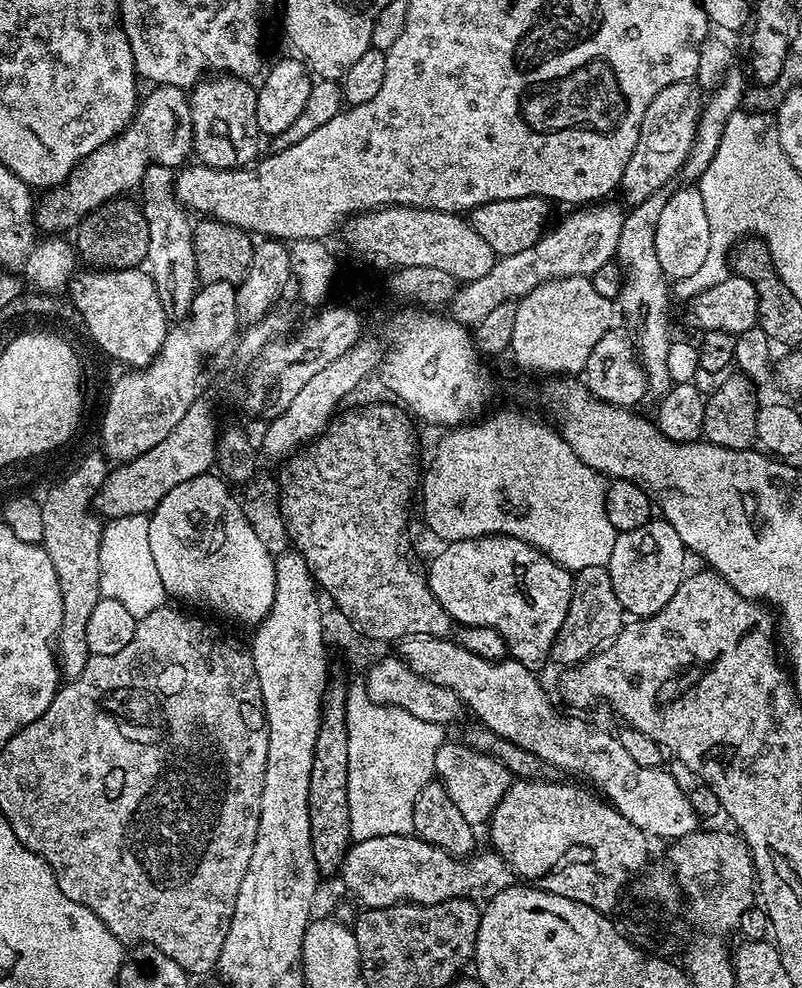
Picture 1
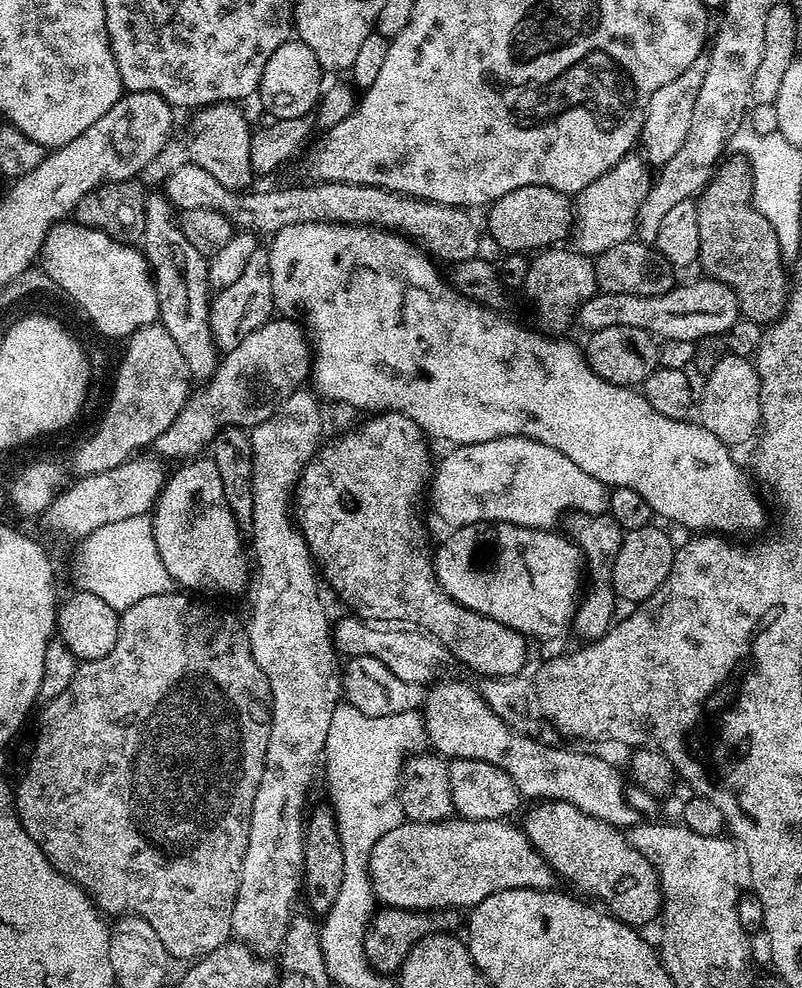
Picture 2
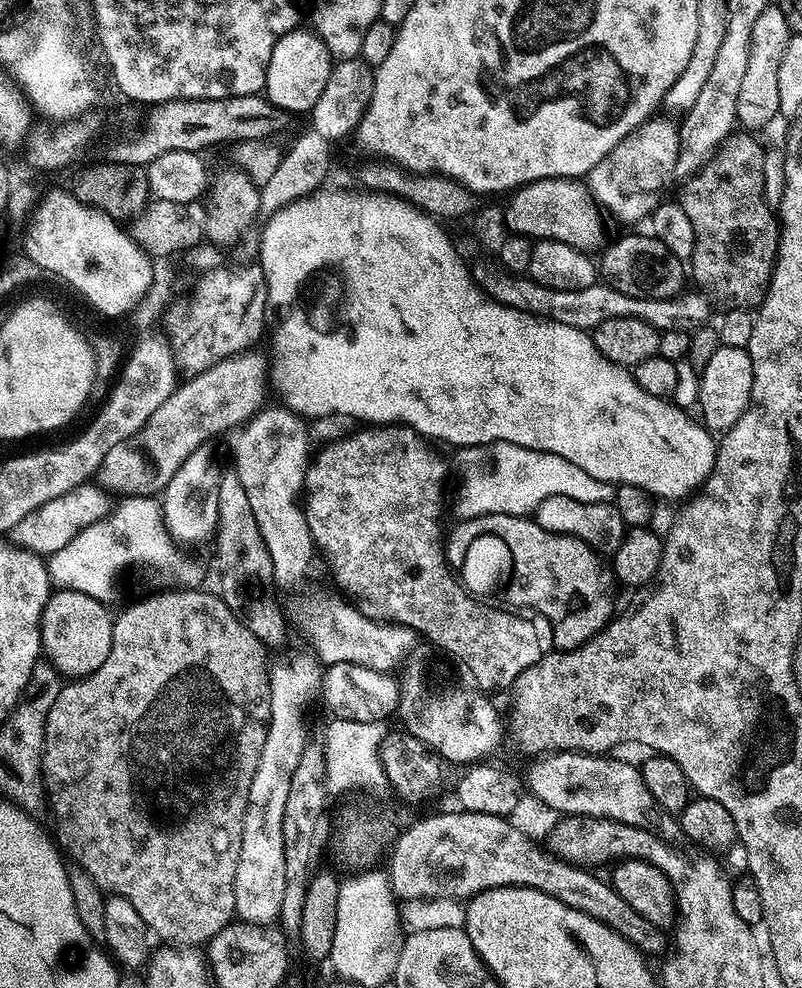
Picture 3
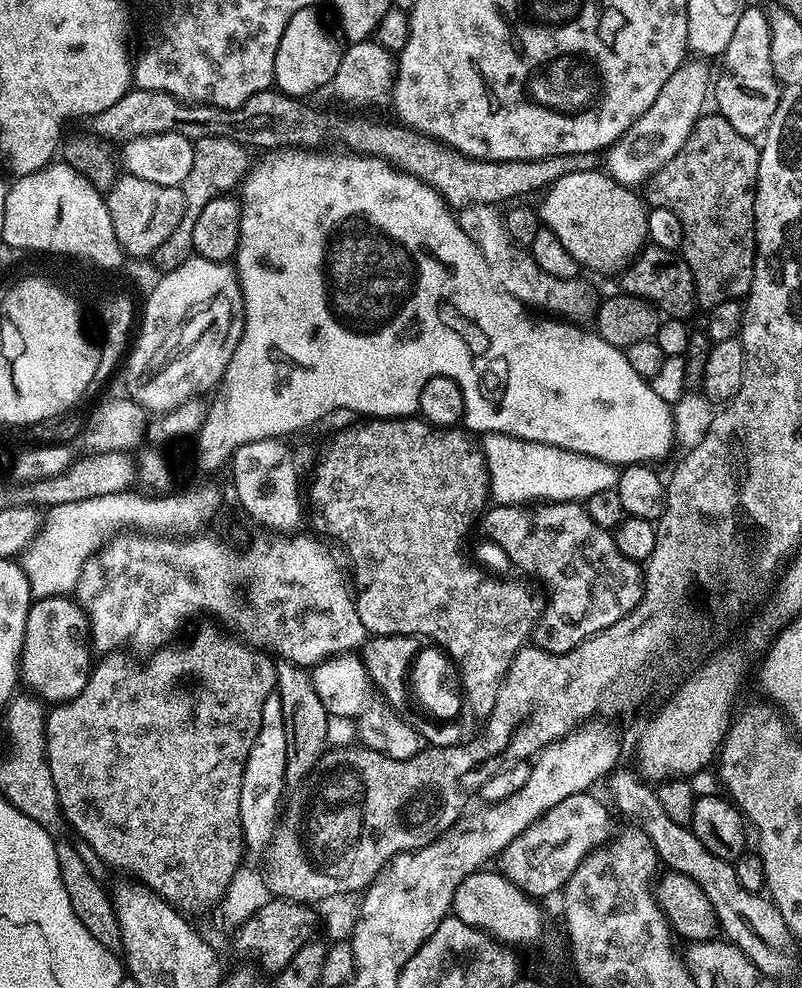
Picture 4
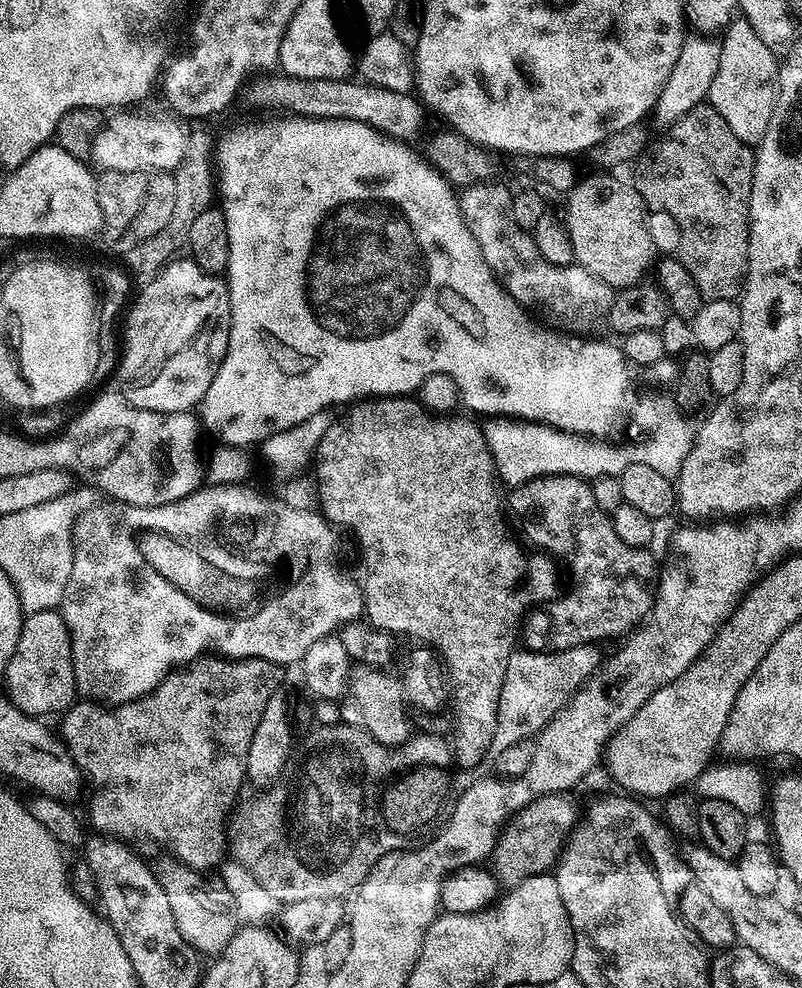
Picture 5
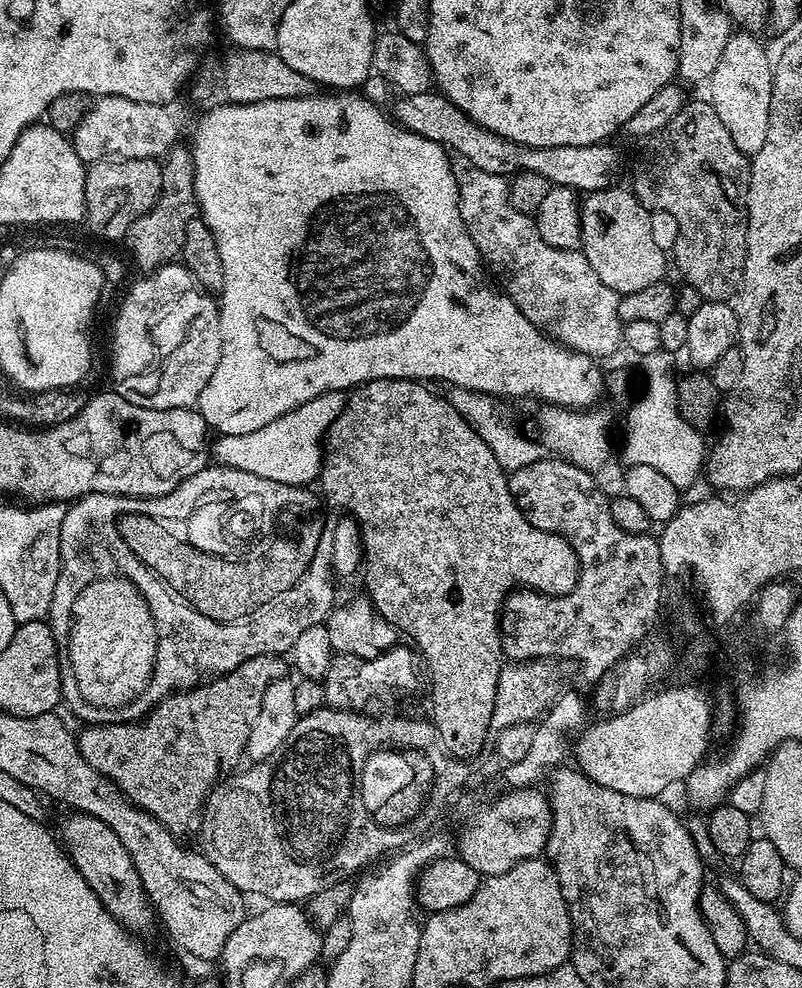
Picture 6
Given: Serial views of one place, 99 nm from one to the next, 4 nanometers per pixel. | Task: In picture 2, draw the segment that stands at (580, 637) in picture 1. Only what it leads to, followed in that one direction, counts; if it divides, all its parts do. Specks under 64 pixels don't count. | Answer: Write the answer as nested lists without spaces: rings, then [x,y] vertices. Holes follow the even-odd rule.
[[[585,512],[567,513],[563,517],[562,528],[580,549],[583,563],[586,565],[587,579],[588,576],[592,579],[592,589],[589,592],[587,589],[579,601],[574,625],[575,635],[580,635],[581,641],[591,642],[606,635],[618,616],[616,613],[618,597],[612,588],[612,571],[614,558],[618,558],[618,550],[624,541],[625,531],[618,526],[618,522],[614,522],[614,518],[610,515],[586,514]]]

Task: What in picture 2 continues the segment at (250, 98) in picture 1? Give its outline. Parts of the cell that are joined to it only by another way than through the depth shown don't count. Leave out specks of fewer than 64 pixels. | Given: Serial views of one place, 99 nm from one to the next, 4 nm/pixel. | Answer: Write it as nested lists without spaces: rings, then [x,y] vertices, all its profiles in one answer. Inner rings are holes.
[[[232,102],[209,104],[197,111],[192,120],[192,137],[188,140],[187,159],[202,166],[206,174],[211,174],[222,186],[235,190],[248,190],[253,187],[254,173],[250,142],[254,131],[244,117],[243,107]]]

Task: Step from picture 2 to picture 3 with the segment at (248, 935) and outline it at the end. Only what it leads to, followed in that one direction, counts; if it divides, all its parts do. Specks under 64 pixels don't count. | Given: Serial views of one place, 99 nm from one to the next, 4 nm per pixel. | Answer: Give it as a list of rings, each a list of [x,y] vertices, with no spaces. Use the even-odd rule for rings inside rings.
[[[261,408],[235,433],[237,436],[232,444],[232,460],[236,463],[234,473],[246,490],[262,540],[269,550],[273,577],[276,580],[296,580],[307,570],[312,552],[314,556],[310,526],[302,507],[304,475],[308,473],[310,452],[308,456],[305,421],[295,412],[276,408]],[[284,668],[281,672],[271,673],[272,689],[270,690],[270,722],[268,723],[268,733],[266,734],[266,746],[262,746],[262,758],[258,758],[258,770],[254,770],[254,782],[250,782],[250,798],[246,806],[246,814],[242,822],[242,854],[238,862],[238,870],[234,874],[234,898],[236,899],[235,915],[241,921],[249,924],[265,924],[275,921],[282,910],[282,894],[286,894],[286,858],[284,857],[284,839],[282,838],[282,818],[286,814],[286,794],[290,794],[290,778],[294,778],[294,766],[298,766],[298,758],[302,754],[305,745],[308,744],[309,737],[304,730],[304,703],[312,696],[312,691],[317,691],[321,683],[322,676],[319,671],[308,668]]]

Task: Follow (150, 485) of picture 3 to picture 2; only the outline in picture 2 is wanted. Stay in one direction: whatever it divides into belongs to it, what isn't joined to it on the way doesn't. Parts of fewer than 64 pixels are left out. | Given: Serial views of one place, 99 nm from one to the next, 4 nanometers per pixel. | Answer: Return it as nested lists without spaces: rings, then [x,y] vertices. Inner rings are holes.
[[[292,318],[267,320],[258,330],[246,334],[238,346],[227,349],[212,378],[189,395],[178,418],[158,434],[154,445],[157,457],[165,461],[196,458],[226,427],[257,428],[290,398],[290,394],[309,379],[314,353],[310,337]]]

